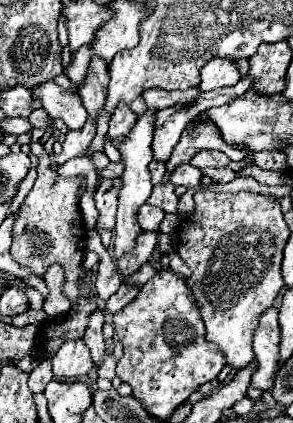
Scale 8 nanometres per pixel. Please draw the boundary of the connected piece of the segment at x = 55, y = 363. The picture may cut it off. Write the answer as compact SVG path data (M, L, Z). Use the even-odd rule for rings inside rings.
M82 339L64 341L62 347L52 357L52 371L56 379L76 379L86 375L94 367L90 359L90 349Z

